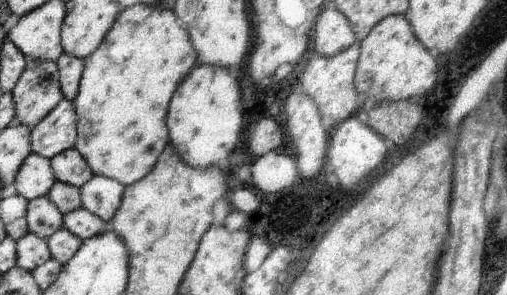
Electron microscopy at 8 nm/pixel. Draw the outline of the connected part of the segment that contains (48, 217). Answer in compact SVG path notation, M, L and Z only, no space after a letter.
M49 196L30 200L28 206L28 224L30 232L48 240L64 227L65 215L62 209Z

